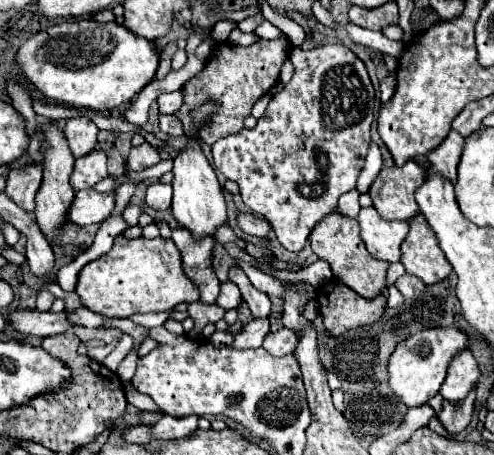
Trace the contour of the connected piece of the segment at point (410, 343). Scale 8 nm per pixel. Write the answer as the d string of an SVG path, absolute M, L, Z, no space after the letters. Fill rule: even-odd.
M433 327L423 329L411 335L407 341L399 343L389 359L389 385L393 387L395 395L407 407L419 407L427 403L431 397L439 393L439 387L445 379L449 361L463 349L469 349L471 339L457 327Z

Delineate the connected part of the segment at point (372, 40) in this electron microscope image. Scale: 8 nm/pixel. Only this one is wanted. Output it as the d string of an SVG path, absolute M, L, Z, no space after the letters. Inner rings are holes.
M353 23L347 25L347 31L349 31L349 37L355 41L355 43L361 43L365 47L373 47L385 55L391 55L395 59L401 57L403 53L403 43L395 43L395 41L389 41L385 35L381 35L381 31L369 31L369 29L361 29Z

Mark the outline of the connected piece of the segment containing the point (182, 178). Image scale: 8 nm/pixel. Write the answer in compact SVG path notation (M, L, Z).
M197 143L181 151L181 155L175 159L173 175L175 175L171 183L173 185L173 205L171 205L173 217L183 229L191 231L193 239L213 237L215 231L227 221L225 199L223 199L223 191L219 187L215 171L205 159L205 155L201 153Z

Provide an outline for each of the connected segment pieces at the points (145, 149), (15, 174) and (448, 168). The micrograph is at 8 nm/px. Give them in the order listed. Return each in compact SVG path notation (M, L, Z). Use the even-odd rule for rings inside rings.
M143 143L139 147L131 147L125 167L127 167L127 171L143 171L143 169L153 167L159 161L161 159L159 159L157 149L153 149L149 143Z
M25 165L21 169L11 169L7 179L7 195L9 199L25 211L35 209L35 193L41 185L43 167L41 165Z
M451 131L445 141L427 155L429 163L431 163L431 169L435 173L439 173L441 177L445 177L447 181L451 181L455 185L457 181L457 163L461 159L461 151L463 151L463 143L465 143L465 137Z

